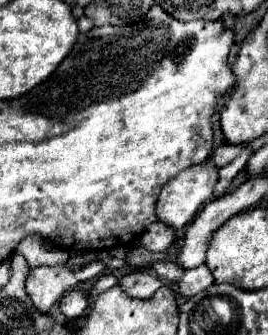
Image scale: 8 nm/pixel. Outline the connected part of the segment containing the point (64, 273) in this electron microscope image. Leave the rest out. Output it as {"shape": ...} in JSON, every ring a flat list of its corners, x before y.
{"shape":[[99,260,87,264,85,268,71,270,69,264,63,266,37,266,31,268,25,288,29,298,33,300,33,306,41,314,49,314,51,306,63,296,63,292,71,290,75,284,91,280,99,276,107,266]]}

